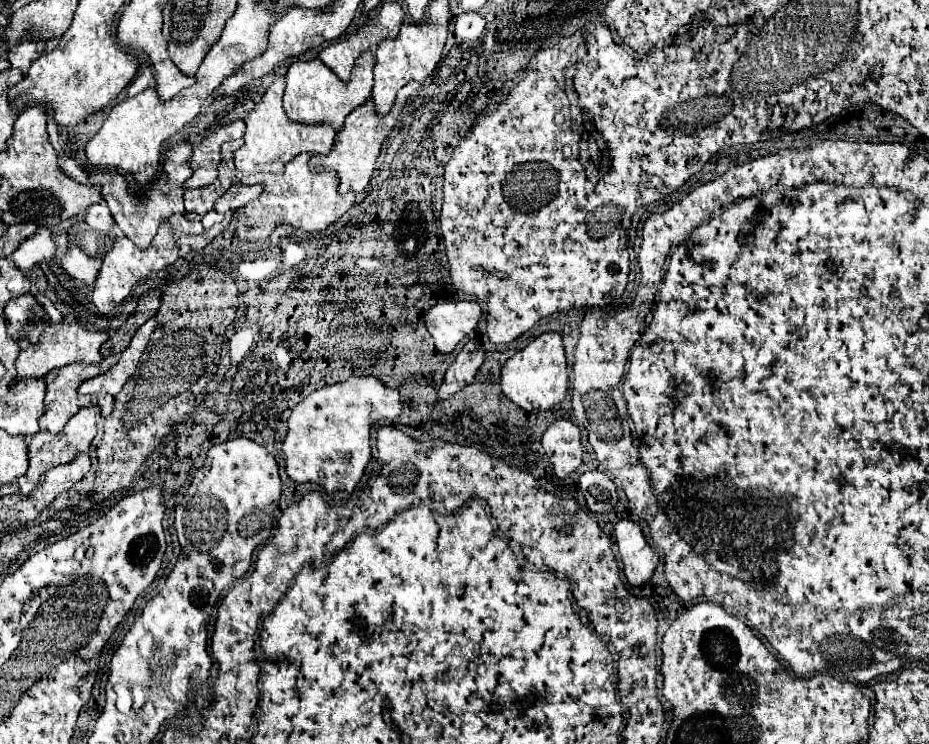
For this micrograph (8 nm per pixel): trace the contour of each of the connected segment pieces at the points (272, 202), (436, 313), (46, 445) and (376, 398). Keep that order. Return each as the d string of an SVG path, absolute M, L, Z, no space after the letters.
M304 152L298 154L294 160L290 160L282 172L268 173L268 182L262 182L264 192L260 194L260 198L252 200L250 204L246 204L236 212L234 220L238 222L236 228L238 238L248 241L266 240L282 220L296 228L318 232L324 230L328 224L334 226L334 222L354 205L356 198L352 191L344 195L338 194L340 178L334 170L324 167L316 171L310 170L308 160L310 154Z
M444 300L426 312L424 324L434 338L436 350L450 354L456 344L476 328L480 316L482 310L478 302Z
M88 406L88 408L82 408L76 416L72 416L68 420L68 424L58 434L50 434L48 430L40 430L38 434L34 434L34 438L30 442L30 468L28 468L28 472L24 476L18 478L18 484L20 484L20 492L22 494L30 494L38 486L40 476L44 472L48 472L50 468L70 462L76 454L88 452L90 442L96 436L96 416L98 414L100 414L100 408L98 406Z
M352 376L346 382L312 392L288 418L288 434L282 444L288 478L296 484L314 482L322 486L328 496L346 500L370 462L373 427L378 422L394 420L400 410L398 390L384 386L378 378Z

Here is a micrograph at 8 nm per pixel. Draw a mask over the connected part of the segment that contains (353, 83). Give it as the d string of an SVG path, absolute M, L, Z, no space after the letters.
M370 50L364 52L354 64L350 80L342 82L318 58L292 62L292 66L288 68L288 74L286 74L288 84L286 84L286 90L284 90L284 110L286 110L288 118L294 120L294 122L306 122L306 124L330 122L334 126L334 130L340 130L344 118L354 108L358 108L362 102L366 102L366 98L370 98L374 64L376 64L376 56Z

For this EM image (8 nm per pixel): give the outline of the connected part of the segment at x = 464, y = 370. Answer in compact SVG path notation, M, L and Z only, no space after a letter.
M474 340L466 342L464 348L460 350L460 354L456 356L456 360L446 370L444 382L438 390L438 400L446 400L448 396L460 392L464 386L472 384L478 368L482 366L482 362L484 362L482 346Z

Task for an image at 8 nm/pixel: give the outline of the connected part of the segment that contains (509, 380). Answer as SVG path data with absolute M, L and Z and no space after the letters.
M544 332L534 342L530 342L524 350L516 352L502 366L500 388L506 398L524 408L532 410L550 410L560 404L568 394L568 372L566 372L566 356L562 338L558 332Z

